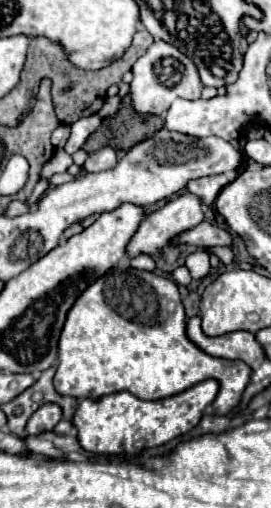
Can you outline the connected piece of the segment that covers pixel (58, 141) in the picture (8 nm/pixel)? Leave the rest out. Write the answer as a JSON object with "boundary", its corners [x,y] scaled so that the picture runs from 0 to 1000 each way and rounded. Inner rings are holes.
{"boundary":[[[214,246],[214,254],[199,254],[199,262],[192,262],[192,285],[199,289],[236,289],[244,285],[244,278],[251,278],[251,270],[258,270],[258,246]]]}

